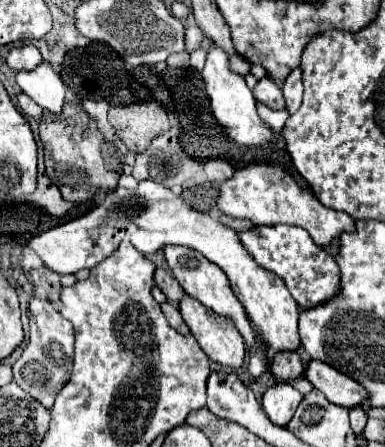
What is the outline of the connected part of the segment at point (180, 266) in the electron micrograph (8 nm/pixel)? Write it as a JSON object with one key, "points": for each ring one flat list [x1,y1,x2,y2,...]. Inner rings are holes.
{"points":[[166,246,164,248,164,254,166,254,166,260,168,260,168,266,174,274,174,278,180,282,180,286,184,288,184,292,188,296,194,296,196,300,200,300,206,308,210,308,212,312,216,312,218,316,224,316,228,320,234,322,236,330,240,332,240,336,244,338,246,346,248,346,248,352,250,352,250,362,248,362,248,372,252,376,260,376,264,372,270,370,270,362,268,362,268,356,266,356,266,348,264,344,260,342,260,338,256,336,254,328,252,328,252,322,244,310,244,306,240,304,240,300,236,298,236,294,232,292,230,284,228,284,228,278,226,274,216,266,212,264,210,260,206,260,204,256,200,256,200,252,194,252,192,248,184,248,184,246]]}

